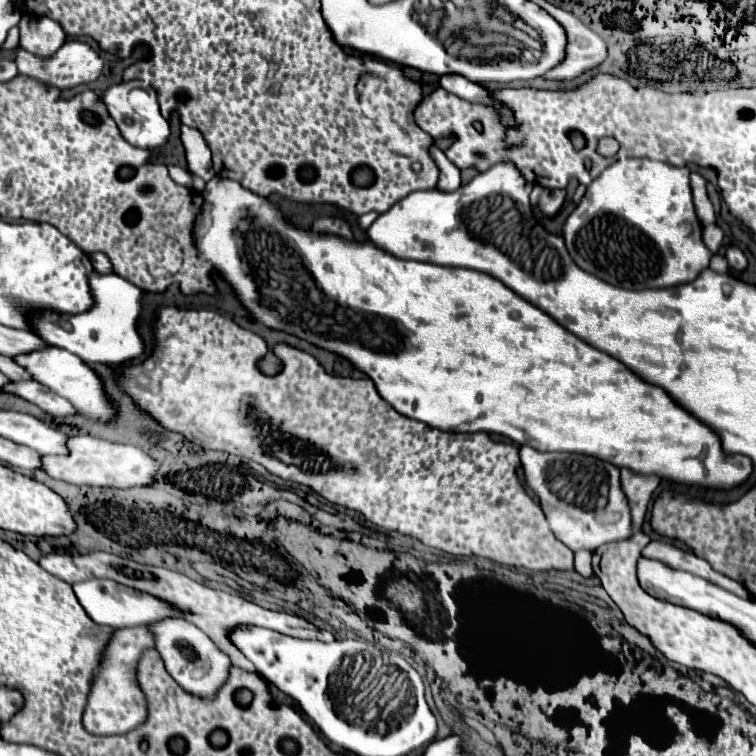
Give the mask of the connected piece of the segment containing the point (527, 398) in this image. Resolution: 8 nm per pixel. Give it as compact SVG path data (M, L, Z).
M213 177L203 191L203 199L211 203L211 217L213 225L209 231L195 243L199 257L209 261L221 277L233 287L239 303L249 311L249 315L259 321L261 325L275 329L275 331L285 331L289 335L295 335L311 345L317 345L325 351L331 351L335 355L341 355L347 359L351 365L355 365L359 371L363 371L377 387L381 389L381 397L401 415L421 421L429 427L441 429L441 431L455 431L455 433L497 433L503 437L509 437L511 441L519 445L529 445L537 451L569 451L569 453L585 453L593 457L601 457L603 461L609 461L617 467L629 467L637 473L657 473L661 477L685 483L685 485L703 485L703 487L721 487L721 489L731 489L733 485L743 483L751 471L753 463L749 457L743 455L725 455L721 451L721 441L719 437L699 423L693 415L683 411L661 387L649 385L643 379L635 377L621 361L613 359L611 355L587 345L567 329L563 329L555 319L551 319L547 313L537 309L535 305L527 303L523 297L513 293L509 287L505 287L501 281L487 273L479 273L473 269L455 269L455 267L441 267L433 263L423 263L423 261L405 261L399 259L383 249L377 249L371 241L355 241L355 239L343 239L339 235L323 235L323 233L313 233L299 229L291 225L285 217L285 213L271 203L267 197L255 195L253 191L245 189L241 183L223 179L223 177Z

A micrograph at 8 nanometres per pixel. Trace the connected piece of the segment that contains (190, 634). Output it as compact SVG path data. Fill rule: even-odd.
M165 619L165 621L151 623L149 627L155 633L155 643L157 643L155 647L163 657L169 675L187 693L201 699L215 699L219 687L223 687L223 683L229 679L233 667L231 659L223 655L223 651L219 651L219 647L215 647L215 643L203 631L195 629L195 625L185 619Z

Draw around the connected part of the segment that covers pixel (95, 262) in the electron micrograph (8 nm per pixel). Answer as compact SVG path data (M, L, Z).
M100 252L91 255L92 265L98 273L106 274L113 272L112 265L108 257Z

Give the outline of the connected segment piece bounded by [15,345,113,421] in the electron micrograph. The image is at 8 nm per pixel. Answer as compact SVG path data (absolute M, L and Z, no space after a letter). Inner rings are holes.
M47 345L47 347L43 347L43 351L33 351L31 355L17 355L15 363L21 365L25 371L29 371L35 381L39 381L41 385L47 385L61 397L69 399L79 413L83 413L91 419L97 419L97 421L113 419L113 407L103 393L103 385L101 385L99 377L79 357L71 355L69 351Z

